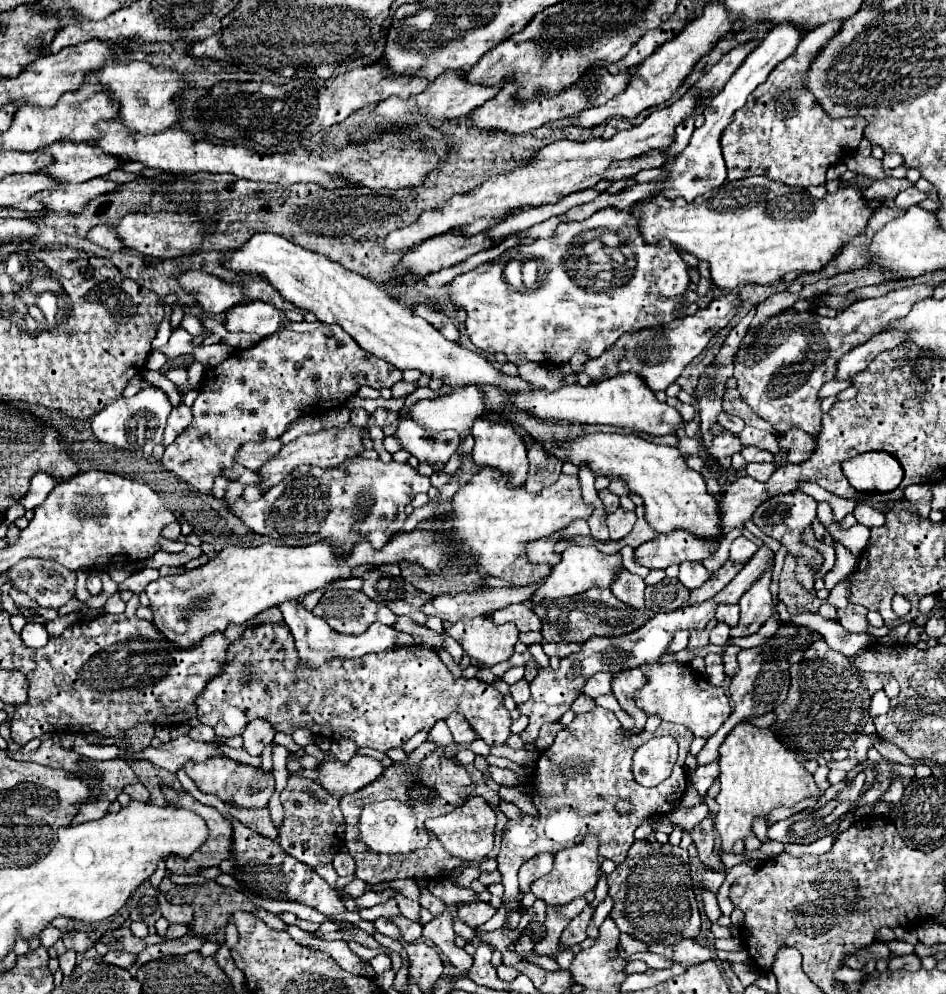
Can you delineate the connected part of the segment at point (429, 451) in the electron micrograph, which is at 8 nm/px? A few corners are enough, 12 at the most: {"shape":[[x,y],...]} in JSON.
{"shape":[[403,420],[395,436],[419,462],[447,462],[463,436]]}

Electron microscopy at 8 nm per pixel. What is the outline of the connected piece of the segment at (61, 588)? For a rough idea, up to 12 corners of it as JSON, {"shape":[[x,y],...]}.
{"shape":[[27,558],[11,584],[45,608],[75,596],[75,572],[55,560]]}

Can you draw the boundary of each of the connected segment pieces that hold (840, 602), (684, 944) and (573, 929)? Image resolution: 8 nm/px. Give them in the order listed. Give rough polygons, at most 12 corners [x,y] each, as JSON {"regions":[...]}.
{"regions":[[[849,578],[841,580],[827,602],[835,608],[849,604]],[[681,940],[673,946],[653,944],[663,954],[683,966],[707,962],[711,950]],[[588,904],[561,934],[561,944],[583,942],[595,909]]]}

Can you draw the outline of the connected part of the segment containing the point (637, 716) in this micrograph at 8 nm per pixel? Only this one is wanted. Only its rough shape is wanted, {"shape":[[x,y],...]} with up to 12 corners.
{"shape":[[639,668],[613,674],[613,694],[641,732],[647,716],[635,708],[633,694],[645,684]]}

